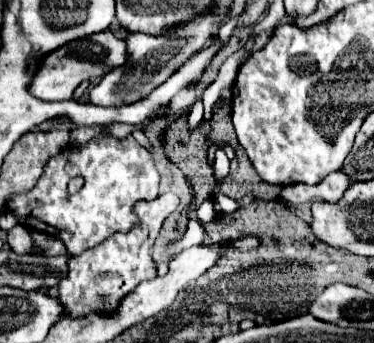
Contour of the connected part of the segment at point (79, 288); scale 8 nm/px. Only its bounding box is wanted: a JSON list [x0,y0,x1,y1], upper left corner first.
[58,193,178,319]

